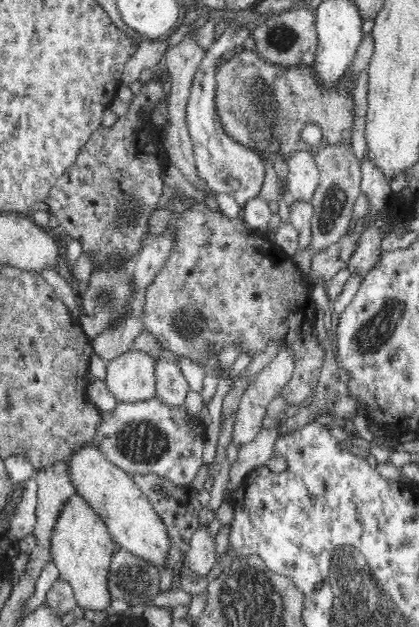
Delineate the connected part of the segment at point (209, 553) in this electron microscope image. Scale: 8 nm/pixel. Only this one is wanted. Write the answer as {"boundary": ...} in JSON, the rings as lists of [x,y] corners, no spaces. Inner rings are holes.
{"boundary":[[[209,524],[201,526],[190,539],[190,548],[185,553],[186,570],[207,577],[216,563],[215,540],[211,536]]]}

